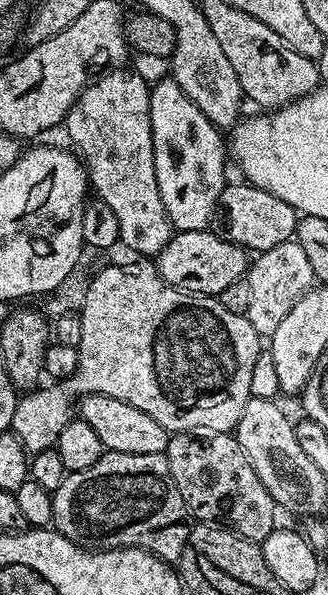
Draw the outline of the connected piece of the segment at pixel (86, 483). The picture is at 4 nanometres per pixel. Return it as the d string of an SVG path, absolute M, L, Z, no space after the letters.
M110 450L103 453L89 468L66 473L63 484L59 484L59 488L52 491L51 495L52 525L76 546L99 550L118 550L134 546L151 552L164 562L180 563L189 539L191 522L187 517L183 496L179 496L179 488L175 488L169 461L164 454L132 454Z

